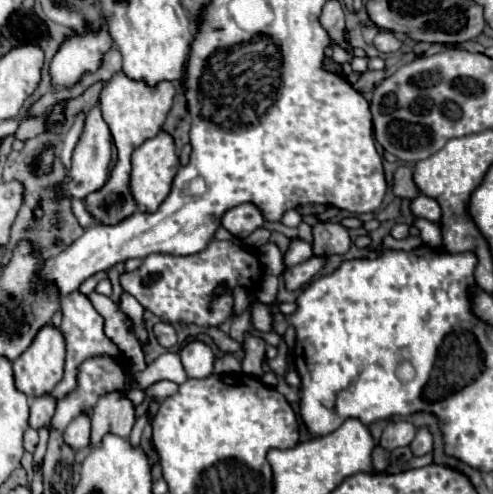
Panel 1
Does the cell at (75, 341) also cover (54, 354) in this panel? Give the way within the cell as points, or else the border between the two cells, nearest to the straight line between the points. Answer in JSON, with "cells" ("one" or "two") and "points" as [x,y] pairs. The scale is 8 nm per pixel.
{"cells":"two","points":[[50,394],[54,387],[63,379],[65,371],[66,342],[64,334],[60,329]]}

